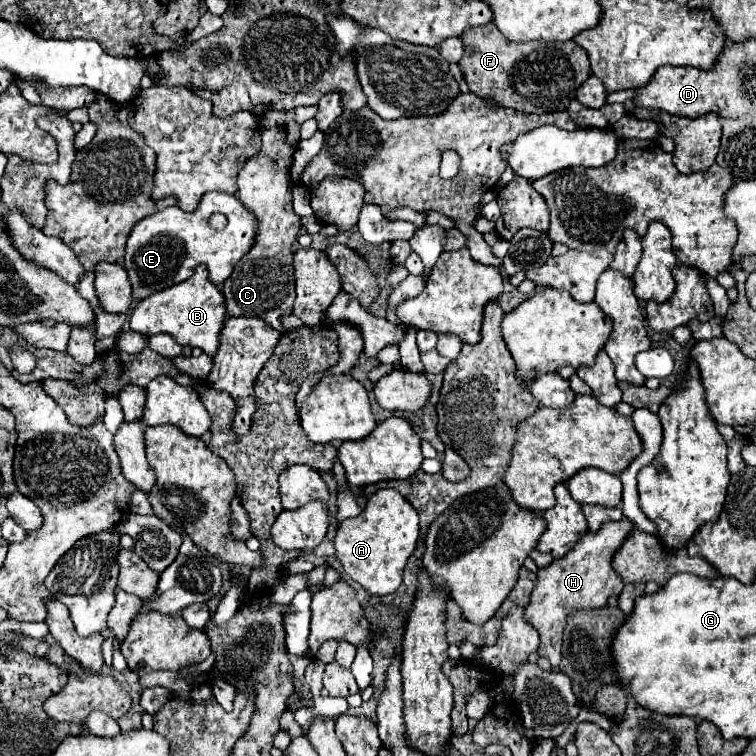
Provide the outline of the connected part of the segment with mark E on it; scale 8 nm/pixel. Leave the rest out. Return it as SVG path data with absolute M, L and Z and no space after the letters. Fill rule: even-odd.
M224 192L204 194L200 206L194 212L184 212L178 206L160 210L132 228L132 236L126 244L124 268L132 284L134 300L144 300L146 296L184 282L194 274L198 264L206 264L210 280L220 286L234 270L238 260L252 248L258 222L252 210L248 210L238 196ZM212 214L224 214L228 224L224 230L212 230L208 218Z

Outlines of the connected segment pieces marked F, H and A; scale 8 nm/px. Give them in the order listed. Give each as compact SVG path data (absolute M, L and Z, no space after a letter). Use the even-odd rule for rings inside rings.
M492 22L480 28L468 28L460 38L464 42L464 56L458 66L470 92L480 98L492 98L504 108L530 114L564 112L574 100L576 90L590 76L586 50L574 40L510 42Z
M624 516L618 522L606 522L598 532L586 532L574 550L564 558L554 560L550 566L538 570L536 588L532 592L530 604L526 606L528 622L540 634L538 654L546 656L554 668L560 664L562 654L562 632L566 628L566 616L576 608L600 608L606 606L610 596L620 596L624 580L612 568L612 558L616 550L628 540L634 524Z
M376 490L360 516L348 518L338 526L334 546L336 556L342 562L344 572L358 582L366 592L386 596L398 590L408 558L416 548L420 534L418 512L414 506L396 490Z

